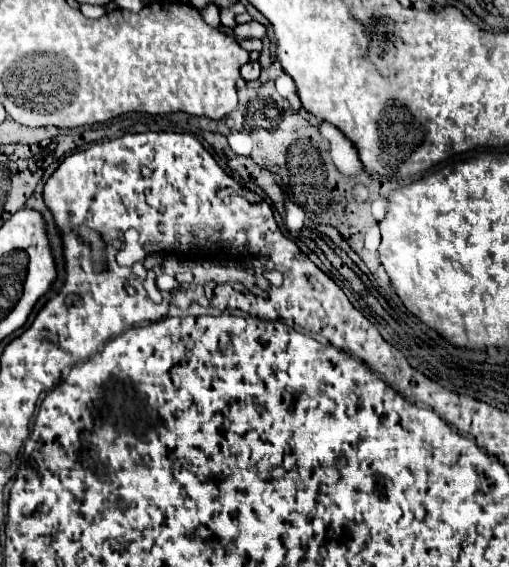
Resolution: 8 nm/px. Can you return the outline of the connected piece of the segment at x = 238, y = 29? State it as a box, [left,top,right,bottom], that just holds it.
[234,21,266,39]

